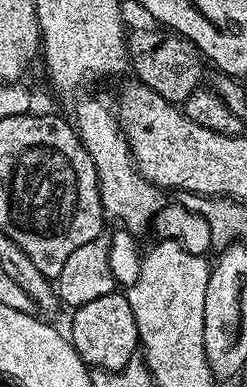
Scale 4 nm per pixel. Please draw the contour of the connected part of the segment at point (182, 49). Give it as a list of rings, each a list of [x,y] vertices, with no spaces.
[[[153,25],[142,29],[131,29],[127,32],[126,38],[130,71],[136,74],[133,76],[139,82],[154,89],[158,97],[166,97],[166,101],[183,105],[186,97],[190,97],[190,93],[194,93],[194,89],[201,86],[203,79],[200,78],[204,75],[205,64],[195,45],[183,35]]]

